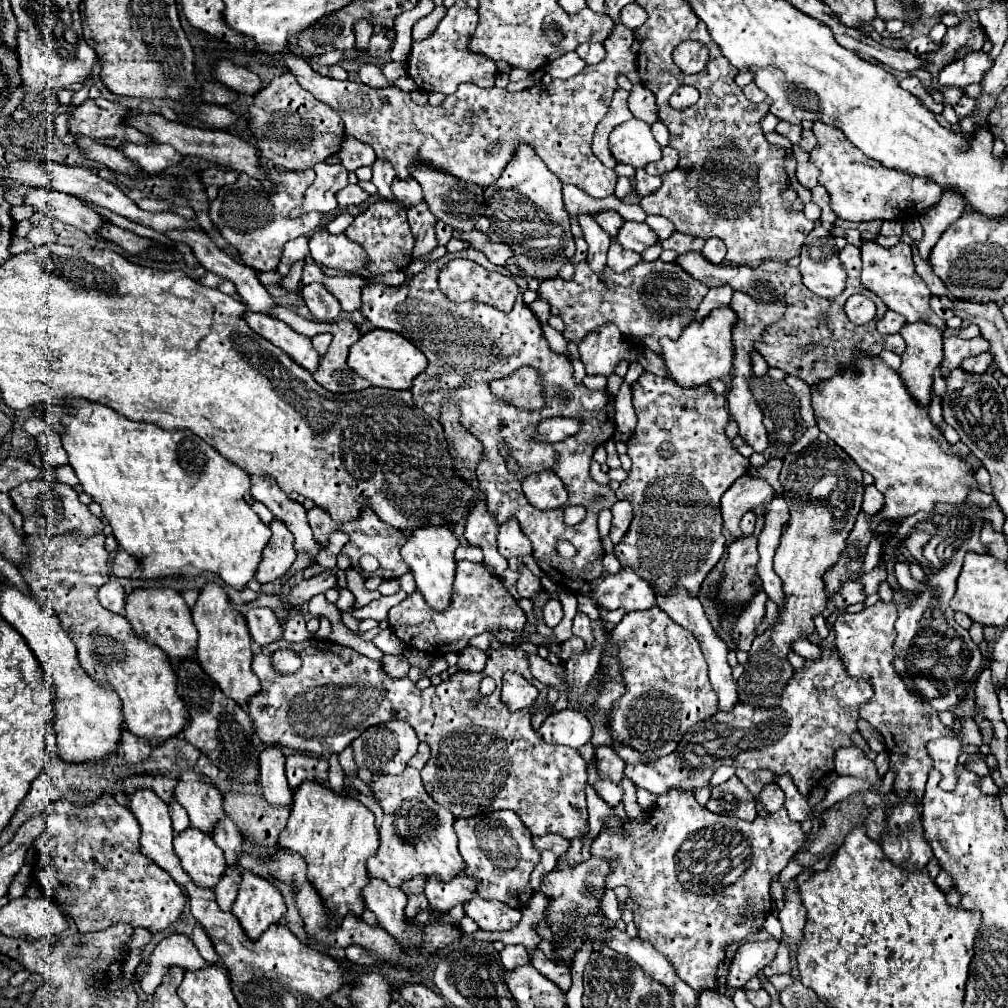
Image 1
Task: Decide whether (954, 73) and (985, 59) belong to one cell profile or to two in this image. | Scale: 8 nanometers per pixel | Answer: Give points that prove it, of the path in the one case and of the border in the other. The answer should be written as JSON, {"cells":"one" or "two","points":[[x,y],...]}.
{"cells":"one","points":[[966,79]]}

